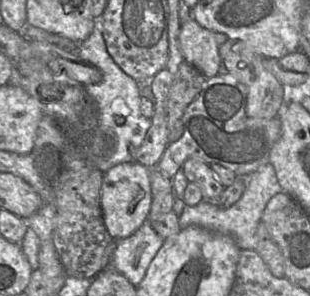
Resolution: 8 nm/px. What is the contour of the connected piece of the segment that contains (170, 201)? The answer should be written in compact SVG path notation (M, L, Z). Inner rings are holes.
M149 167L149 176L152 202L147 222L163 239L166 239L184 228L180 225L179 216L173 209L176 197L171 180L157 167Z

